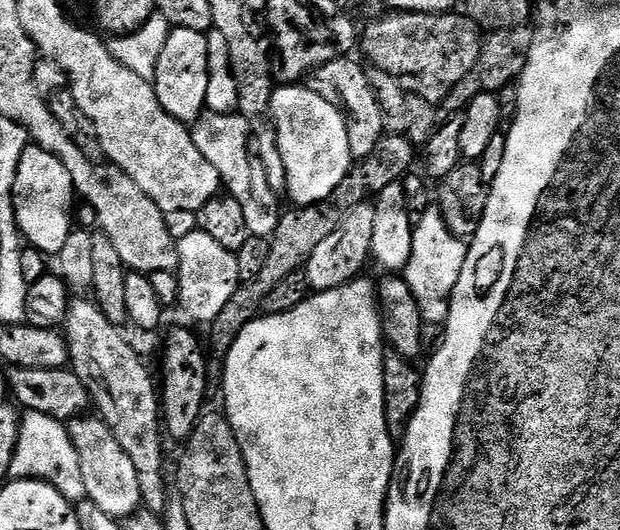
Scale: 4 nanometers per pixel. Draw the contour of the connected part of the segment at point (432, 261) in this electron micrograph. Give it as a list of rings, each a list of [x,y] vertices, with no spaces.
[[[423,210],[423,219],[414,224],[412,256],[404,271],[408,288],[412,288],[416,304],[420,304],[423,322],[445,323],[447,316],[450,315],[452,292],[456,288],[456,280],[460,280],[460,272],[464,272],[467,249],[467,243],[456,237],[448,228],[441,210]]]

